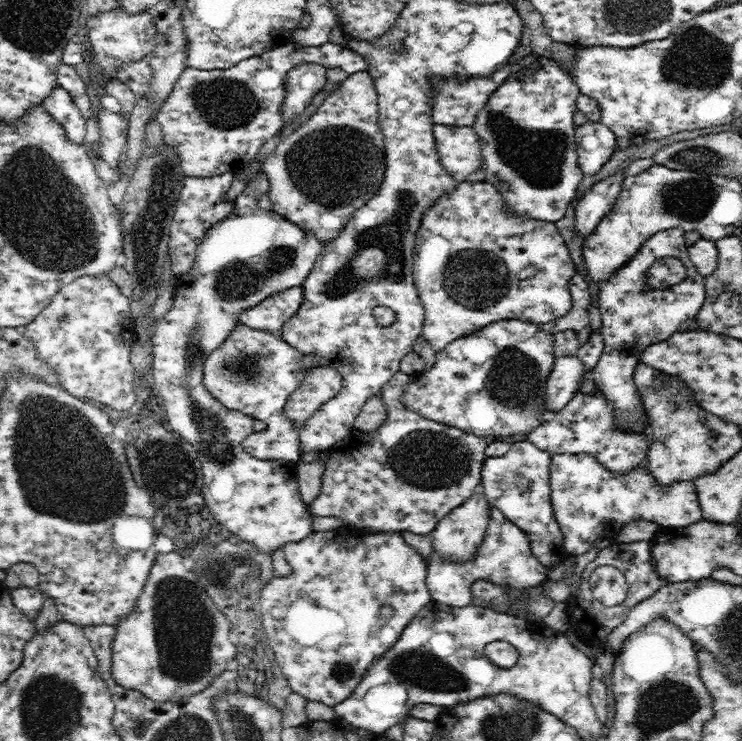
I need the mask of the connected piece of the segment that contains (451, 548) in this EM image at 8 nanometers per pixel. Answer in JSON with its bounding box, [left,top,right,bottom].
[430,484,491,563]

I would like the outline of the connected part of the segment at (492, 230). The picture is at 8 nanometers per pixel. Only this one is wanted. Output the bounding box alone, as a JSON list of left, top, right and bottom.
[413,180,577,352]

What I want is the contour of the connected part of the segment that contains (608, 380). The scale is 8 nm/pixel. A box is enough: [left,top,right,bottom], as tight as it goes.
[592,227,706,433]

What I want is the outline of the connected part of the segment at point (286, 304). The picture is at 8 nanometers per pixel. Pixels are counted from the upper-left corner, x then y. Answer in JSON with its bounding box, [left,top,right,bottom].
[239,286,304,334]

